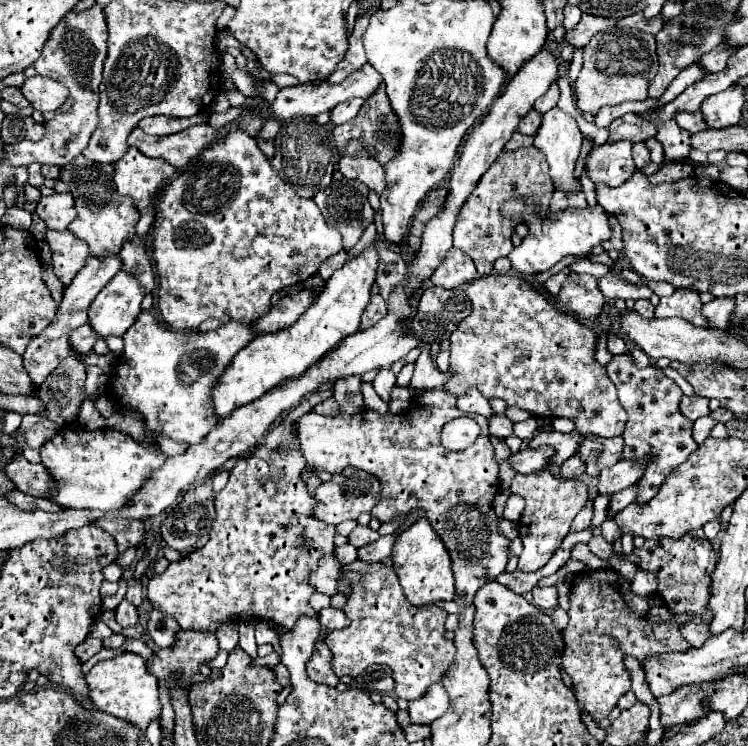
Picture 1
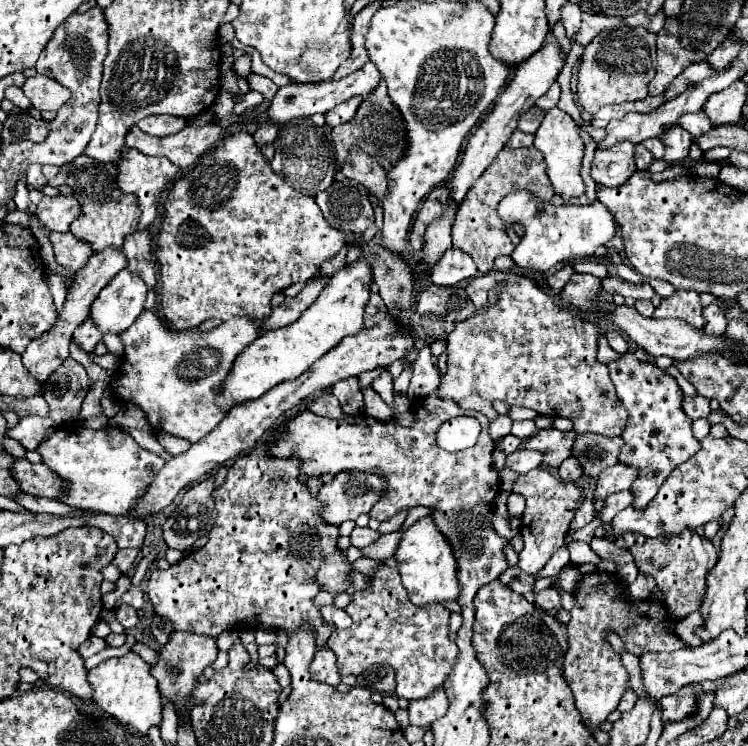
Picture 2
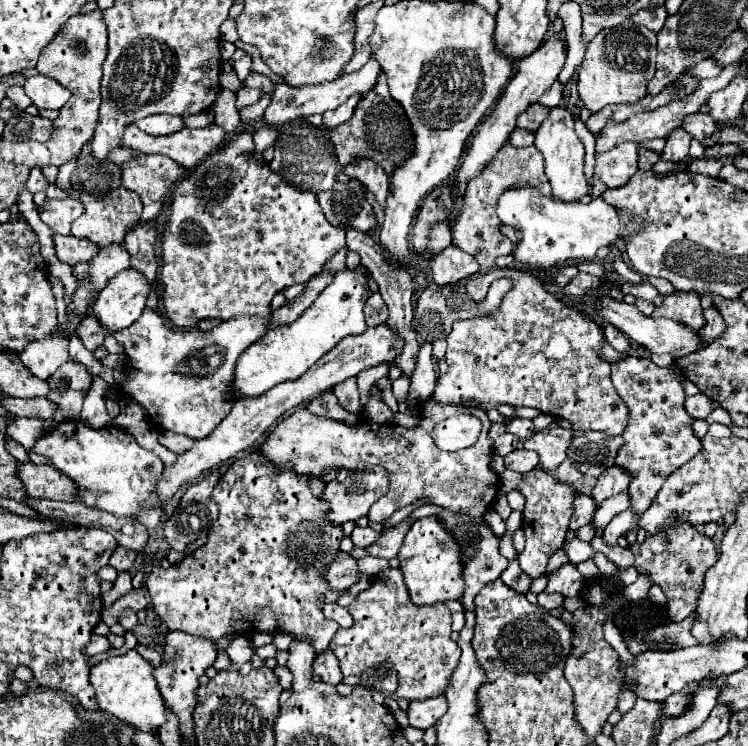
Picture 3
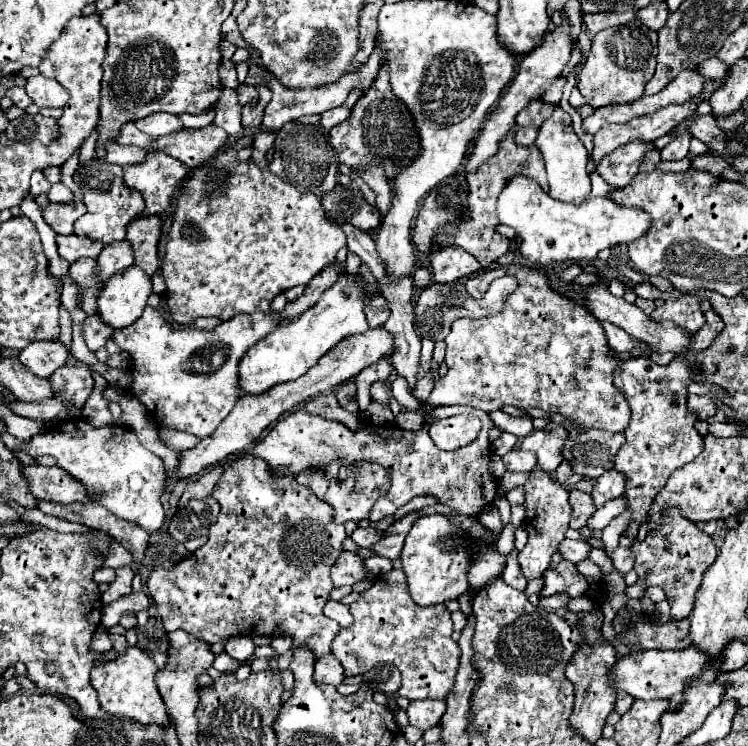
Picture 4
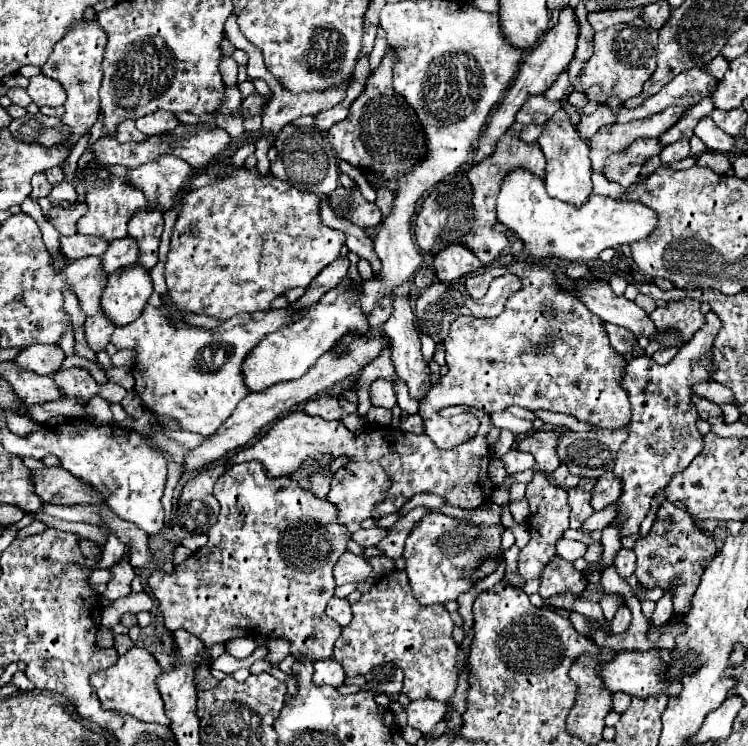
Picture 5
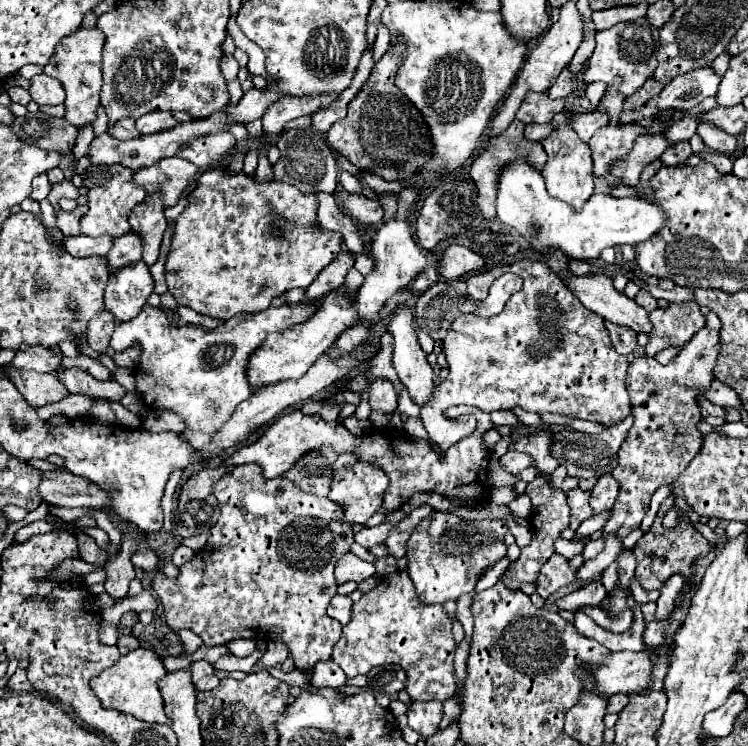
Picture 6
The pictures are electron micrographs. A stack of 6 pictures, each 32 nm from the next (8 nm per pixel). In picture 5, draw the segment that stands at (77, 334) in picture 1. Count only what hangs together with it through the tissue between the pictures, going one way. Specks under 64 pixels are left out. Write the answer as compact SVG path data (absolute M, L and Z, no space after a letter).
M98 312L96 316L86 318L86 322L84 322L86 342L94 352L100 352L100 350L106 348L106 344L110 342L112 332L114 332L114 326L102 312Z

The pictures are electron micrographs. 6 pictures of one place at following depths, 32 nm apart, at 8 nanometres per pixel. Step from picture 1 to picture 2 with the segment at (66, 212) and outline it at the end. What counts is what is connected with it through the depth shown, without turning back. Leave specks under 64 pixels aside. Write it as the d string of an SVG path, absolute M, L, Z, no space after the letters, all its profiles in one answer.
M58 194L52 198L44 196L40 200L40 204L36 206L36 216L48 230L68 232L72 220L76 220L76 216L80 216L80 208L72 194L68 194L68 196Z

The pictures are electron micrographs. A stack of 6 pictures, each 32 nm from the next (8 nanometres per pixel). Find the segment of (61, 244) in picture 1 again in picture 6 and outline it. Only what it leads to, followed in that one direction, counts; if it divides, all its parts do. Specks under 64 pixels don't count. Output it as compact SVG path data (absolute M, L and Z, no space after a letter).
M72 236L72 238L62 238L62 246L70 256L104 256L108 252L112 240L108 236Z

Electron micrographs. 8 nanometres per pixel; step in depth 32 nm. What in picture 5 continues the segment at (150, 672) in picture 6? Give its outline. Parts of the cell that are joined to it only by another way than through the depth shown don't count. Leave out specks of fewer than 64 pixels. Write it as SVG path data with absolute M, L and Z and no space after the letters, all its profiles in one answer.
M138 646L130 648L124 656L118 658L116 664L98 670L90 676L90 684L98 694L98 700L104 710L114 710L120 714L134 716L140 722L156 722L170 726L170 720L164 714L164 702L160 698L160 692L156 688L156 676L162 672L154 656Z

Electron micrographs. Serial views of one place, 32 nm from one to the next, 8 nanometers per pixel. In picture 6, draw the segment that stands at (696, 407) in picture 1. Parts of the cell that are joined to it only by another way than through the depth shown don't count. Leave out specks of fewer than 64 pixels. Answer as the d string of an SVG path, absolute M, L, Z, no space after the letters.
M696 398L696 402L700 404L700 414L702 414L702 418L708 418L708 416L722 416L722 418L724 418L724 408L708 402L706 398Z

